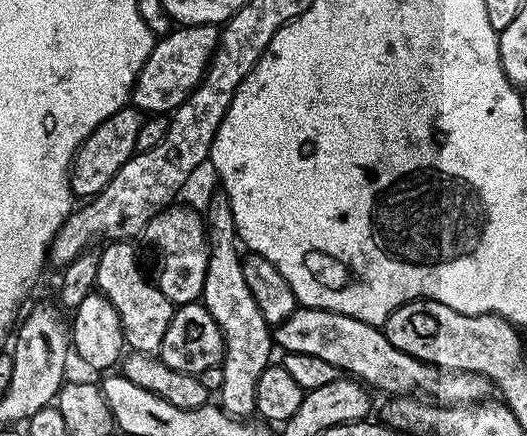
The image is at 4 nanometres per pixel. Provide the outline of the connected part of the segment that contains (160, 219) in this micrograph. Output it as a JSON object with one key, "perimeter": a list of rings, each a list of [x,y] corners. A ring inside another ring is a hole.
{"perimeter":[[[172,203],[162,209],[143,229],[142,240],[156,245],[167,258],[163,261],[163,270],[157,276],[159,289],[168,297],[172,305],[178,307],[184,303],[195,303],[202,298],[203,280],[207,270],[209,256],[209,230],[204,218],[195,209],[187,205]]]}

